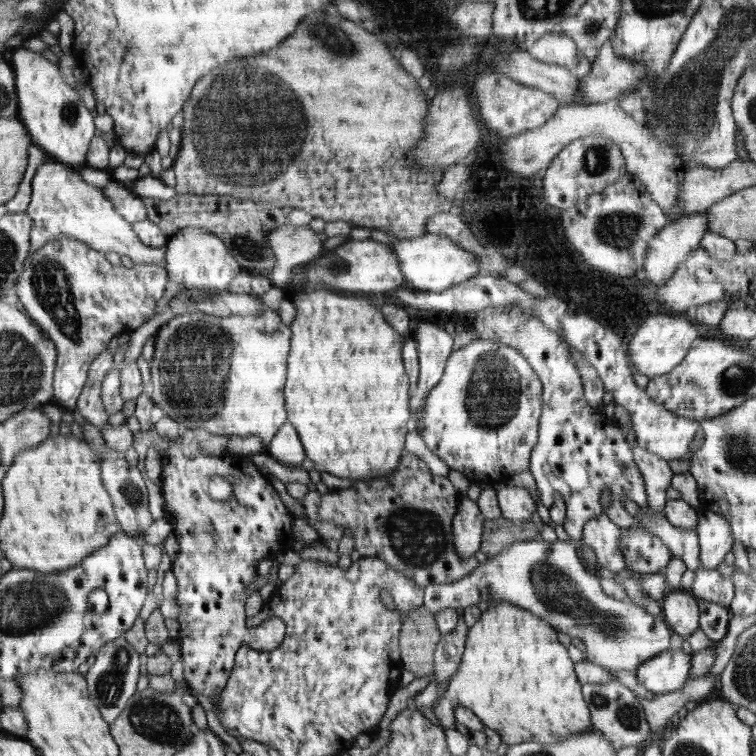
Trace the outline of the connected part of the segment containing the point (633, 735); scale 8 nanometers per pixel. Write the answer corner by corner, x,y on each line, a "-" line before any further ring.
618,681
606,683
586,683
582,686
582,693
585,694
585,701
592,710
593,728
596,732
602,732
614,748
626,748
627,746
643,746
648,742
653,728
649,724
648,713
638,702
638,696
634,696
634,688
626,688

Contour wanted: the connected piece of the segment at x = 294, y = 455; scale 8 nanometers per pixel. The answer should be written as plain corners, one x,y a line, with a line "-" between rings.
286,422
270,440
265,452
284,465
296,467
306,457
303,444
292,423

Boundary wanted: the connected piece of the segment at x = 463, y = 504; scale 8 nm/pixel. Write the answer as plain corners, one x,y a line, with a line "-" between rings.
461,495
460,507
453,518
453,544
462,560
473,559
481,548
484,521
477,502
468,495

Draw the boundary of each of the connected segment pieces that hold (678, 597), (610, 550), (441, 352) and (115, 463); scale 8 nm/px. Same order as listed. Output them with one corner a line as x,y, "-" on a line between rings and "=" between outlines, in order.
672,590
661,604
663,620
675,633
688,637
700,629
698,600
689,592
=
604,514
589,520
585,525
585,538
581,542
594,550
600,567
618,573
627,569
620,542
622,532
624,528
614,524
608,514
=
419,322
418,329
412,332
412,337
418,343
419,358
418,388
412,393
410,404
414,412
422,418
423,400
434,387
441,382
445,367
452,354
452,336
446,330
434,326
433,322
=
88,422
88,432
84,432
84,438
90,441
94,449
102,452
102,477
105,478
105,488
109,490
113,497
113,503
117,508
118,520
122,521
122,533
134,538
140,538
140,529
146,529
154,519
148,512
148,492
140,469
129,464
124,458
124,453
106,447
104,439
100,436
100,429

